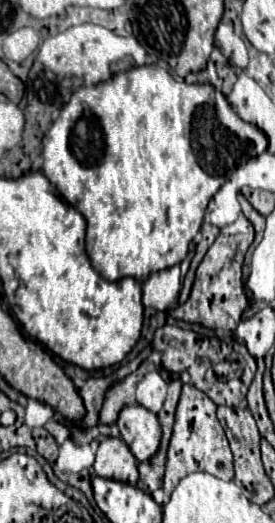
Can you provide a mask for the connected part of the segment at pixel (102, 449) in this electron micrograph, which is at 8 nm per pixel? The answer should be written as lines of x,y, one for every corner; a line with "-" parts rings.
106,438
100,442
96,452
94,470
102,478
136,484
138,482
138,462
130,448
120,438

